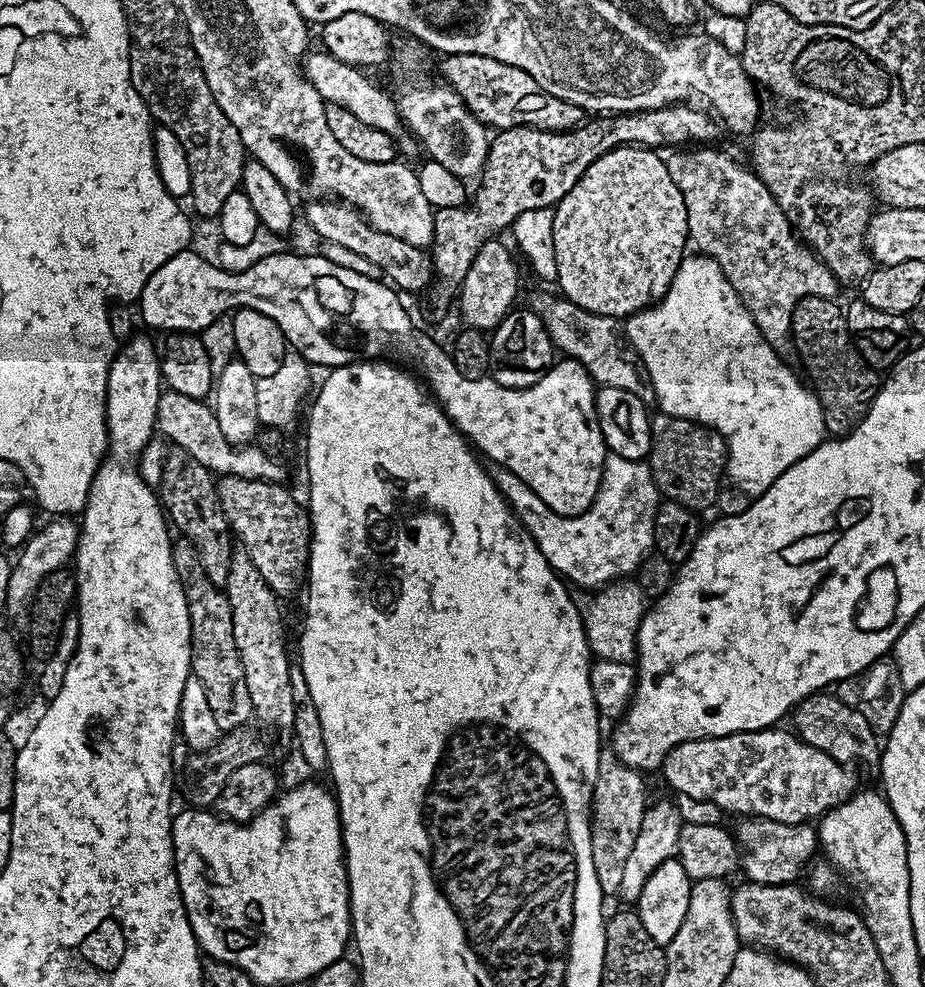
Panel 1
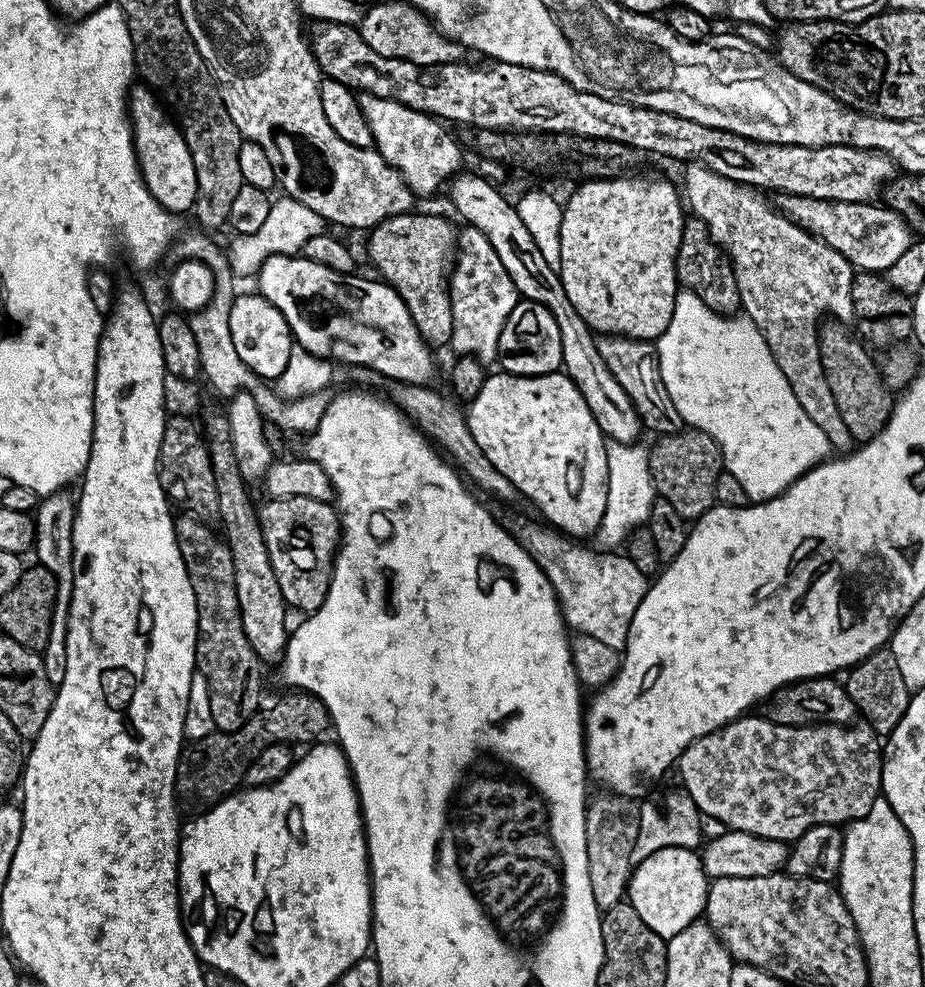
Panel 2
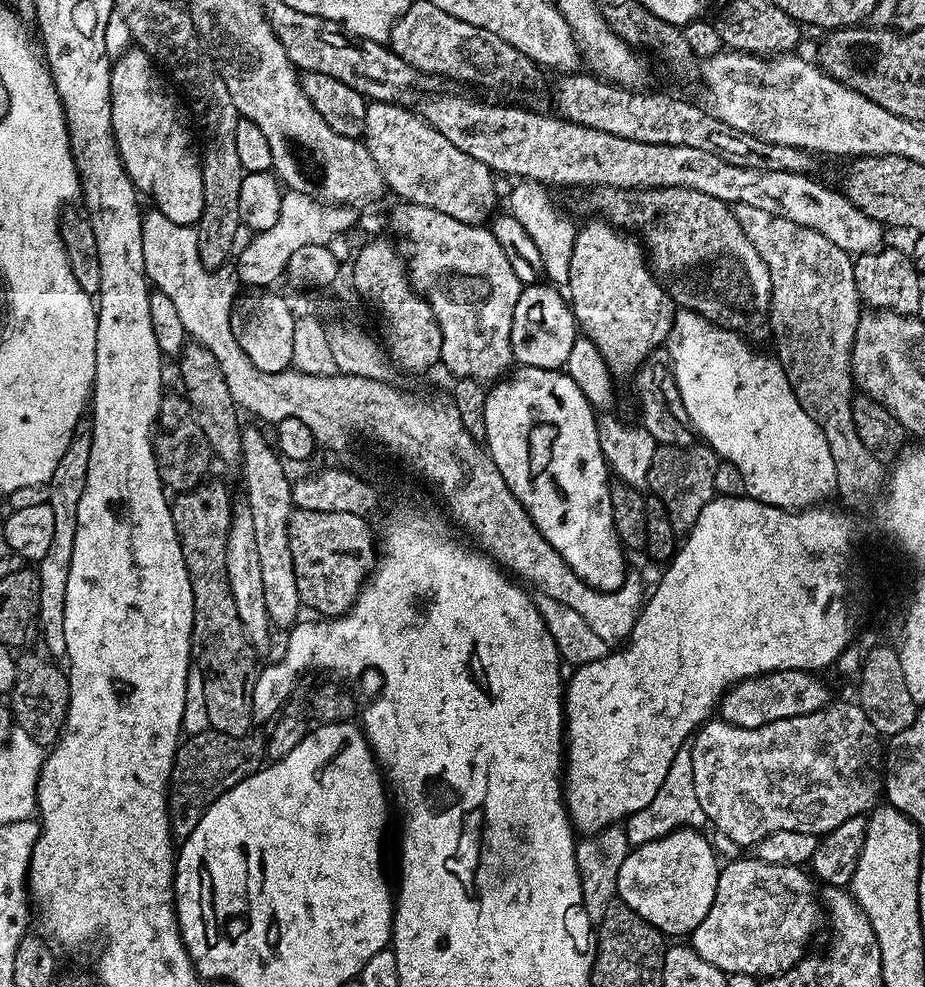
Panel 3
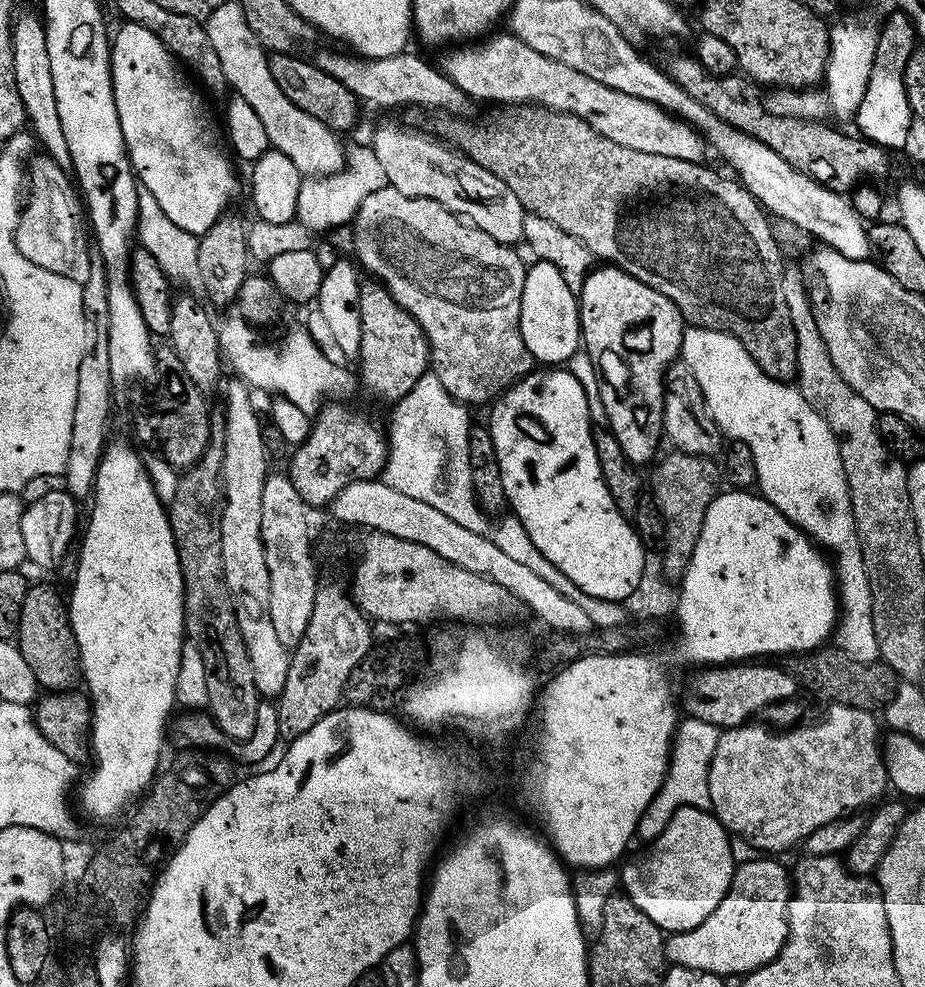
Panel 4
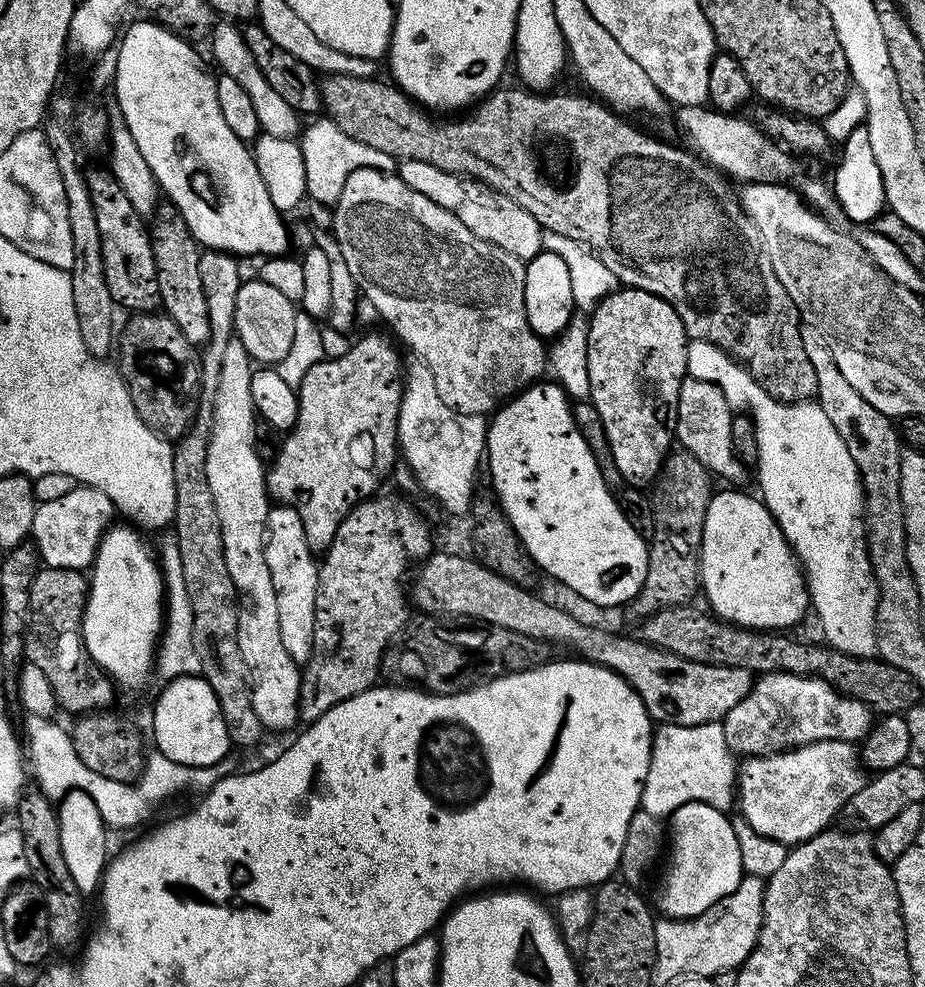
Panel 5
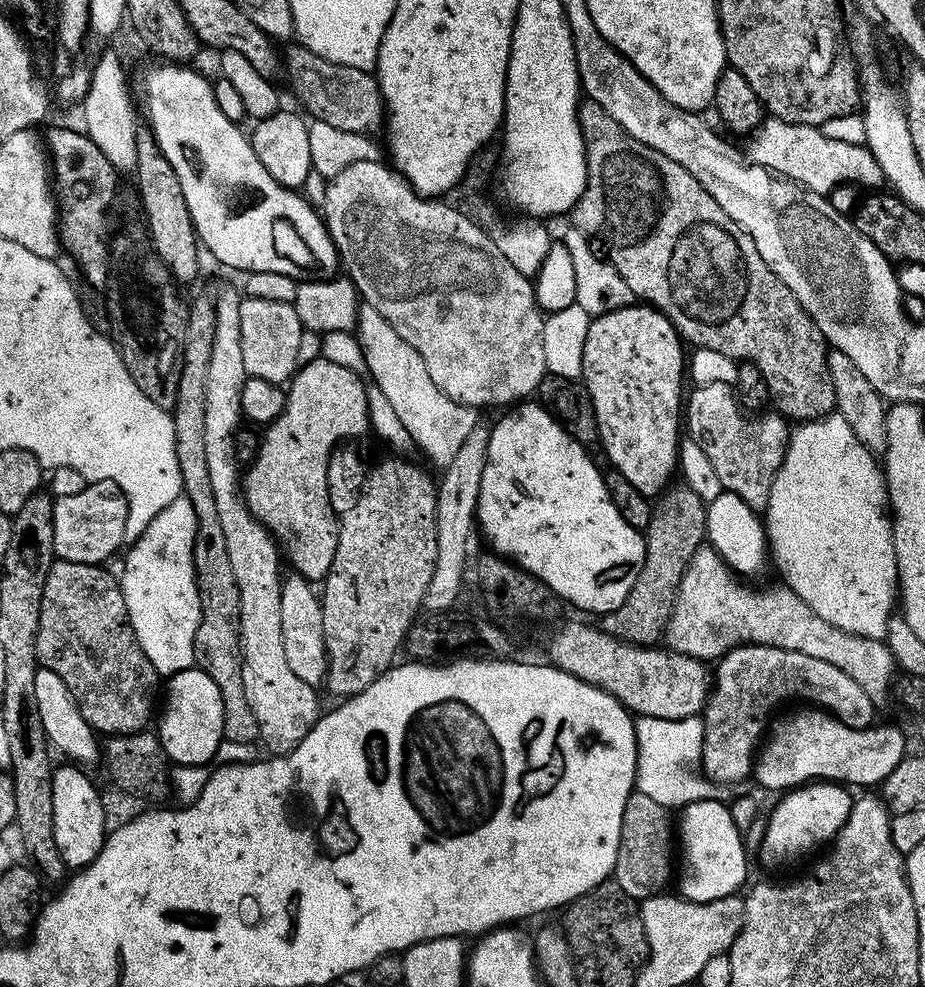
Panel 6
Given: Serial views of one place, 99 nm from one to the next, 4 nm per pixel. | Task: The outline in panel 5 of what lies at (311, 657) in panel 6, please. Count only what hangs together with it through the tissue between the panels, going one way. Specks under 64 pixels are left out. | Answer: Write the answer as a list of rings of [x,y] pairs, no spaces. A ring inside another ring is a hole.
[[[275,505],[267,514],[267,530],[264,544],[266,566],[273,579],[274,594],[277,595],[278,628],[282,646],[296,664],[307,663],[313,648],[313,628],[316,611],[314,602],[317,592],[319,565],[309,546],[305,526],[300,512],[288,505]]]

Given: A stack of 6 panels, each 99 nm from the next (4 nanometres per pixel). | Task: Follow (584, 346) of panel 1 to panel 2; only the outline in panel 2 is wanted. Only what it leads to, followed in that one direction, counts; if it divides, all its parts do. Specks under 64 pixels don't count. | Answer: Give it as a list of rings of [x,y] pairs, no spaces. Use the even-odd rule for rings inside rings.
[[[607,334],[597,335],[595,339],[598,354],[602,354],[602,362],[606,362],[606,366],[610,366],[610,374],[618,378],[618,386],[622,386],[626,394],[630,394],[630,402],[634,402],[638,410],[641,425],[645,429],[653,428],[656,434],[681,431],[680,415],[678,410],[674,410],[674,402],[670,402],[670,394],[666,394],[666,386],[662,382],[655,343]]]

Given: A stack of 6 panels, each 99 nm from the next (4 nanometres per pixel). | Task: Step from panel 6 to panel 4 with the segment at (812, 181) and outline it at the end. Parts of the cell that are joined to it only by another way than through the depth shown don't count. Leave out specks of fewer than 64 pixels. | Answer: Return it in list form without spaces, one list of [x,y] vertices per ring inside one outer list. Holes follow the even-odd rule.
[[[492,34],[483,42],[472,42],[467,46],[456,46],[444,56],[442,71],[449,76],[473,101],[489,100],[495,106],[511,106],[513,104],[539,104],[542,108],[553,108],[555,112],[569,112],[584,121],[598,134],[618,142],[618,146],[630,146],[630,150],[642,150],[642,154],[662,154],[662,158],[678,158],[693,162],[703,161],[705,158],[706,141],[691,124],[677,118],[671,112],[665,112],[652,101],[643,101],[642,98],[631,97],[630,94],[620,93],[610,89],[601,82],[571,69],[554,58],[546,57],[537,50],[532,50],[525,42],[511,34],[496,36]]]

